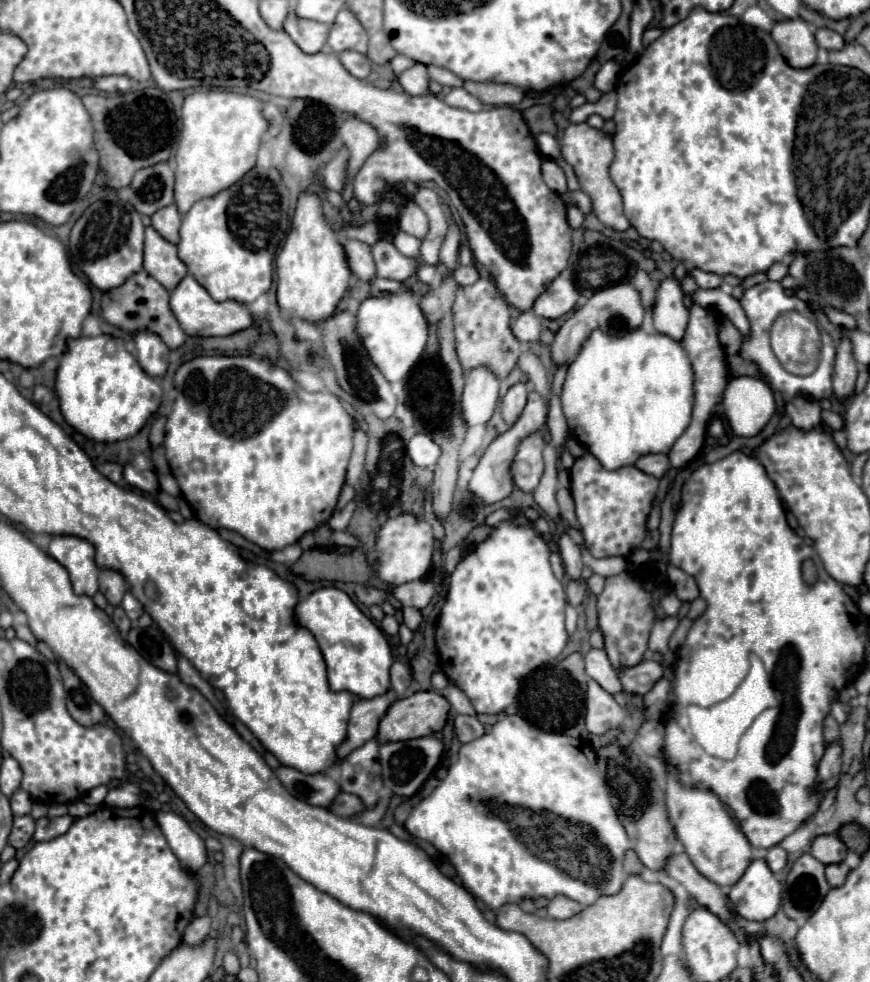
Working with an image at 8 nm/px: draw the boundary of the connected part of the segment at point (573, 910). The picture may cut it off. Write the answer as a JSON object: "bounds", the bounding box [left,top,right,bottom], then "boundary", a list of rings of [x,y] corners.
{"bounds":[548,896,584,920],"boundary":[[[556,896],[550,900],[548,904],[548,918],[554,918],[554,920],[566,920],[566,918],[572,918],[576,916],[584,906],[566,898],[566,896]]]}

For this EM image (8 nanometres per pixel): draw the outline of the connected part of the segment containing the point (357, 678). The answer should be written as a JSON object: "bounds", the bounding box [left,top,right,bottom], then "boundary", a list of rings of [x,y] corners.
{"bounds":[296,588,394,700],"boundary":[[[320,588],[296,606],[296,618],[302,626],[314,632],[320,644],[328,666],[330,690],[346,690],[354,696],[368,700],[384,696],[392,688],[390,666],[394,660],[390,644],[382,630],[358,610],[348,594],[338,588]]]}

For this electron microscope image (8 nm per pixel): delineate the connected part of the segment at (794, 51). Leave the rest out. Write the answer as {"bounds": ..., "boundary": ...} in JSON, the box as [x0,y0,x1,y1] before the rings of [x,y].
{"bounds":[770,18,818,68],"boundary":[[[802,18],[776,22],[770,34],[792,68],[808,68],[816,62],[818,46],[812,30]]]}

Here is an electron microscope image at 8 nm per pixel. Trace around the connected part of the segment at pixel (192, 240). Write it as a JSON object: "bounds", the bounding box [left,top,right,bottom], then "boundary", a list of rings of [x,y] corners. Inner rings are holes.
{"bounds":[178,166,290,302],"boundary":[[[254,166],[234,186],[198,200],[182,218],[178,256],[214,300],[254,302],[272,286],[276,246],[286,238],[290,192],[276,168]]]}

